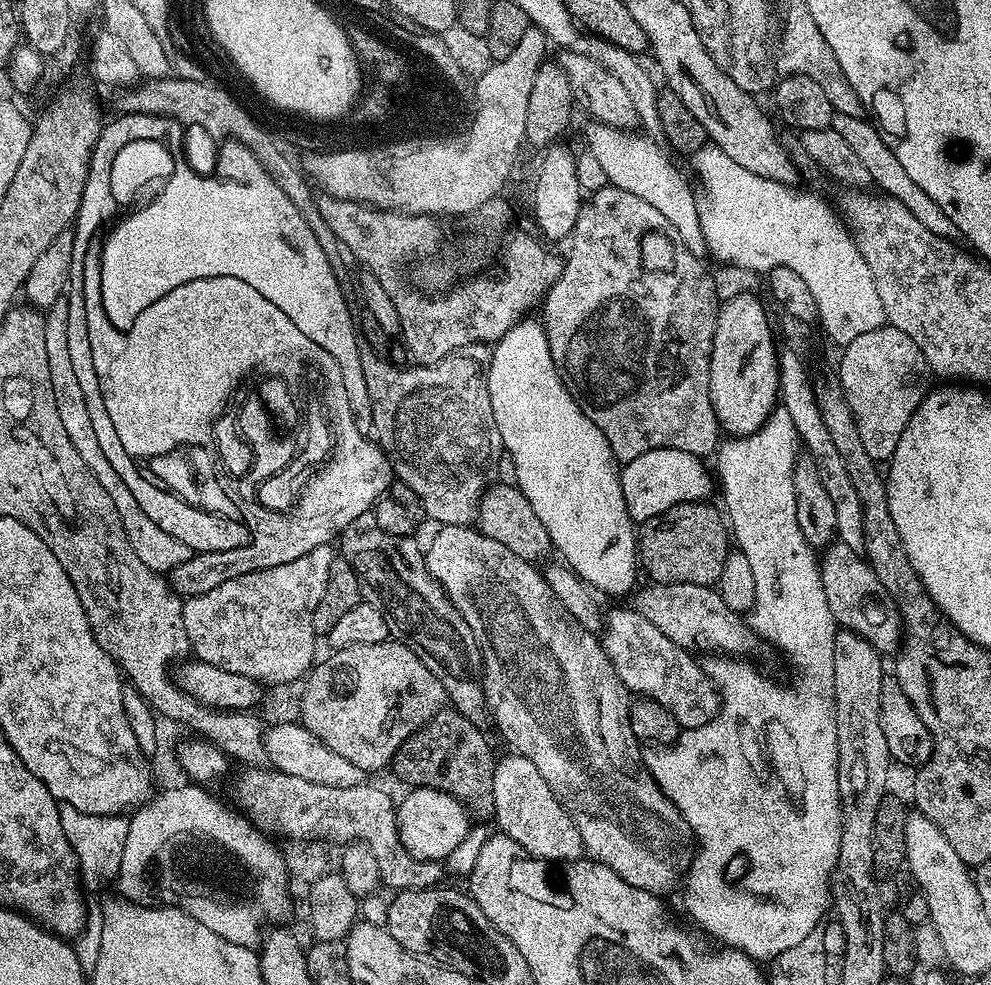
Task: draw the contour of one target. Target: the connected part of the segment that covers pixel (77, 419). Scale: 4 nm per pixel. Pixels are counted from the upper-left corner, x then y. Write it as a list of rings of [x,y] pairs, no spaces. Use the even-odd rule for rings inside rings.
[[[67,295],[58,298],[54,306],[46,309],[44,321],[46,322],[46,366],[50,366],[50,386],[54,390],[54,406],[56,407],[56,418],[66,430],[66,438],[74,442],[74,450],[82,457],[82,462],[98,478],[102,490],[110,494],[114,506],[118,510],[118,518],[122,518],[122,526],[126,530],[126,538],[130,538],[130,546],[134,546],[134,554],[150,566],[150,570],[161,574],[170,574],[174,566],[182,566],[194,554],[186,542],[178,542],[178,538],[170,538],[162,526],[154,526],[150,518],[138,506],[134,494],[126,487],[126,482],[118,478],[118,470],[110,466],[110,461],[106,459],[106,454],[102,454],[102,446],[98,446],[98,437],[94,434],[94,422],[90,422],[90,409],[86,407],[86,398],[82,394],[82,382],[78,382],[78,377],[74,371],[74,366],[70,363],[70,349],[67,345],[66,326],[68,325],[68,306],[70,300]]]

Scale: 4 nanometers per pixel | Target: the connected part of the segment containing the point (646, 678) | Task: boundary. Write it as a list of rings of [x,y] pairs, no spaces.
[[[635,607],[616,608],[606,616],[606,631],[602,636],[602,643],[607,652],[618,678],[623,682],[629,693],[637,697],[652,699],[654,702],[661,703],[662,706],[674,714],[674,718],[679,722],[681,729],[701,728],[706,726],[720,712],[720,691],[708,675],[705,665],[699,664],[697,657],[687,648],[680,648],[654,622],[650,622],[636,611]]]

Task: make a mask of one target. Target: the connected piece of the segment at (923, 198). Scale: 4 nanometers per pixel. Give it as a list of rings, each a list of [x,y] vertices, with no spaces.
[[[836,112],[833,113],[829,127],[845,139],[850,150],[857,155],[862,166],[865,167],[869,181],[875,187],[880,186],[881,193],[902,202],[910,210],[910,214],[913,214],[914,218],[918,219],[918,222],[922,223],[922,226],[925,226],[926,230],[930,230],[932,234],[938,234],[944,239],[955,239],[959,235],[957,227],[943,213],[942,208],[916,182],[911,181],[910,174],[902,170],[898,158],[895,158],[894,152],[886,146],[883,136],[869,121],[868,123],[866,121],[867,119],[863,117],[842,115]]]

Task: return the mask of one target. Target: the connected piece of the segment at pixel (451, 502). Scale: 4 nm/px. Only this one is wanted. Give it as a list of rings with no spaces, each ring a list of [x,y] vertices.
[[[366,343],[360,345],[360,357],[362,358],[362,378],[366,382],[366,390],[370,394],[370,406],[372,407],[371,431],[374,430],[374,439],[380,445],[381,450],[388,455],[388,460],[392,464],[392,471],[395,479],[406,482],[424,507],[424,515],[430,521],[437,520],[437,525],[445,524],[467,524],[469,526],[477,523],[480,515],[480,500],[484,493],[488,491],[490,485],[497,479],[498,458],[505,455],[502,434],[498,434],[498,426],[494,422],[494,410],[490,406],[490,390],[488,389],[488,371],[492,361],[492,348],[486,344],[467,344],[450,353],[446,358],[442,358],[439,364],[429,364],[427,366],[417,367],[417,372],[403,372],[396,364],[391,364],[381,353],[373,350]]]

